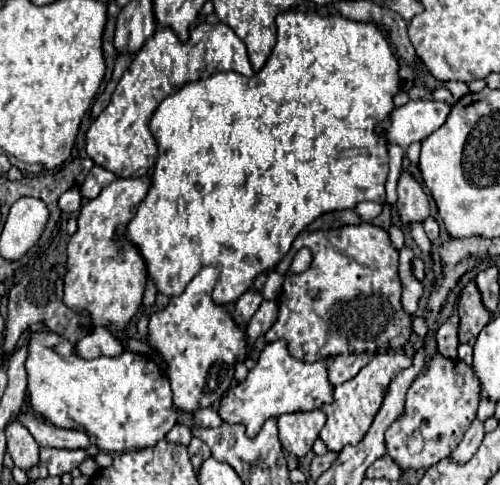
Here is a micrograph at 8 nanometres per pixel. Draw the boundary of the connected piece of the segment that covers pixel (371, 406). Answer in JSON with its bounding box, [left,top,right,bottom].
[320,350,412,452]

